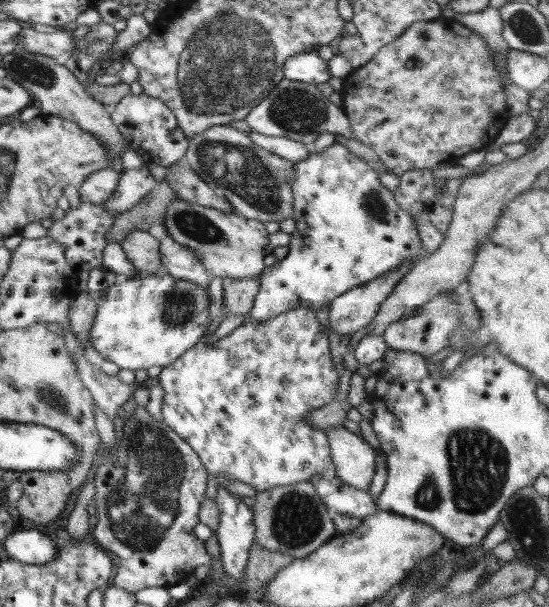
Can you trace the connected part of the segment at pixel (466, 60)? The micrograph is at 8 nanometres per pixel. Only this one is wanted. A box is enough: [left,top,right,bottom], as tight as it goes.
[341,16,512,176]

